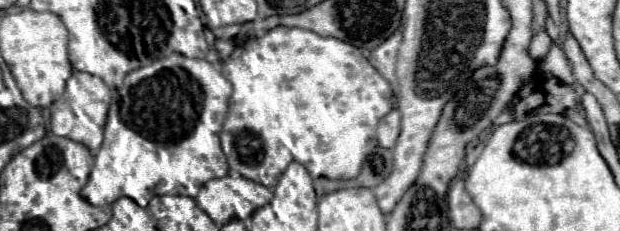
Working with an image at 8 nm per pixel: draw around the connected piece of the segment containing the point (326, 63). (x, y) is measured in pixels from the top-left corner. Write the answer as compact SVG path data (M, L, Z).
M276 27L276 29L270 29L264 37L250 39L250 41L236 45L232 55L222 61L222 73L232 83L232 95L228 99L228 113L226 113L224 125L232 125L232 129L236 129L236 125L260 125L260 121L264 121L264 125L272 125L272 121L284 121L284 125L288 125L288 129L292 129L292 161L302 163L312 177L354 179L354 177L358 177L362 163L368 157L368 153L372 153L374 147L380 147L378 137L376 137L376 125L378 125L380 117L384 117L386 113L392 111L392 89L390 89L388 81L362 55L362 51L358 47L346 43L346 41L340 41L340 39L334 39L334 37L320 37L318 33L308 31L308 29Z

